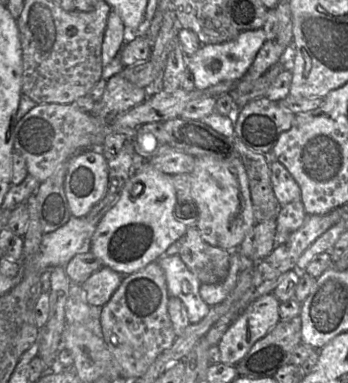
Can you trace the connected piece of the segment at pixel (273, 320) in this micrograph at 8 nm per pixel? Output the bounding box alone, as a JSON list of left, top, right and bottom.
[218,293,280,366]

